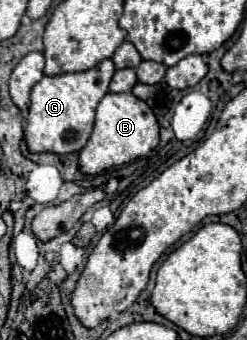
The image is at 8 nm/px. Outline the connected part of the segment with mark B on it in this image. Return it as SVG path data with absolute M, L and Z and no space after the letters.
M132 92L124 94L106 94L96 108L96 124L90 140L80 150L78 164L82 174L100 174L108 168L122 166L134 158L146 156L150 150L158 146L158 122L154 112L144 104L144 100L136 98Z

